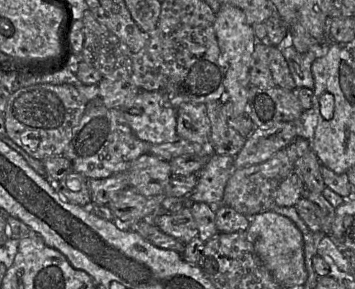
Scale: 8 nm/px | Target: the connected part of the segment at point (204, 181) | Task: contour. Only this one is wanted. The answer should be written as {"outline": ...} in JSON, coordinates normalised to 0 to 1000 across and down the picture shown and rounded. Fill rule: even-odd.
{"outline":[[[597,533],[580,571],[558,599],[558,637],[544,664],[518,685],[465,682],[456,716],[476,723],[501,702],[535,689],[541,699],[572,699],[608,730],[628,706],[634,651],[662,595],[662,547],[639,536]]]}

